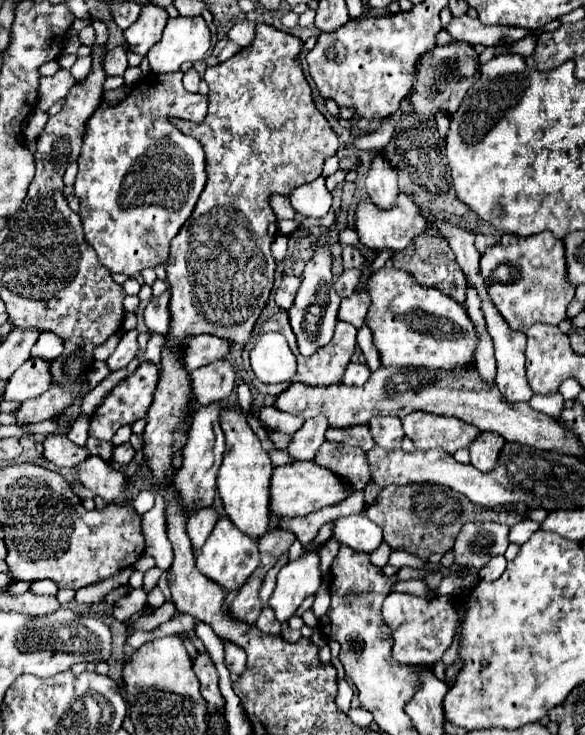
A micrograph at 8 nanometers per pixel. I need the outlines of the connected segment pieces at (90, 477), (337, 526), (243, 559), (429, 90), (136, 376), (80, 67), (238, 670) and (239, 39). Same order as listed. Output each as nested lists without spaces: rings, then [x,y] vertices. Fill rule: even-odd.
[[[90,456],[86,458],[82,464],[76,466],[78,470],[78,480],[92,490],[94,494],[106,498],[106,500],[114,500],[114,498],[122,498],[122,494],[126,492],[128,484],[126,484],[126,476],[118,470],[114,470],[106,460],[102,460],[100,456]]]
[[[366,514],[334,520],[334,536],[338,538],[340,544],[346,544],[366,554],[372,554],[384,542],[382,528],[374,524]]]
[[[228,518],[218,520],[218,524],[214,526],[214,532],[208,536],[202,550],[196,552],[196,568],[206,578],[220,584],[224,590],[238,590],[258,568],[258,564],[260,564],[258,544],[250,536],[242,534]]]
[[[450,44],[450,46],[436,46],[434,52],[428,52],[418,64],[416,64],[416,80],[414,80],[414,94],[412,104],[416,108],[416,114],[420,120],[434,118],[438,110],[446,110],[448,114],[454,114],[470,88],[474,80],[478,78],[478,60],[476,52],[470,44]]]
[[[144,362],[134,370],[128,378],[124,378],[102,402],[102,406],[96,408],[96,412],[90,416],[90,436],[100,440],[110,440],[118,428],[132,426],[136,420],[144,418],[148,414],[148,408],[154,398],[154,390],[158,384],[158,368],[150,362]]]
[[[90,56],[78,58],[78,60],[74,62],[74,66],[70,68],[70,74],[72,74],[76,80],[84,80],[88,72],[90,72]]]
[[[226,642],[224,644],[224,652],[226,652],[226,656],[224,656],[226,668],[230,672],[234,672],[234,674],[242,674],[246,670],[246,654],[242,652],[242,648],[238,648],[236,644]]]
[[[248,20],[235,24],[228,32],[228,40],[235,42],[241,48],[252,43],[256,35],[257,24]]]

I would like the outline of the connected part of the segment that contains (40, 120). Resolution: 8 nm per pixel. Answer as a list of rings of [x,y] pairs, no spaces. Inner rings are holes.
[[[37,109],[28,119],[26,126],[24,127],[23,134],[25,142],[34,142],[36,138],[40,136],[42,130],[48,121],[48,114]]]

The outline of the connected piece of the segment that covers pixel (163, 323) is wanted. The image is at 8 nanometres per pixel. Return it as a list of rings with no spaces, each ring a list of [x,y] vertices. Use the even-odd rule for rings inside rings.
[[[166,290],[160,298],[154,298],[146,310],[144,310],[144,320],[150,332],[158,332],[162,336],[168,336],[170,332],[170,290]]]

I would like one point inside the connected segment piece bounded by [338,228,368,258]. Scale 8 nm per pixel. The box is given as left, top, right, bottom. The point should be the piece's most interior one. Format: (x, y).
(347, 237)

